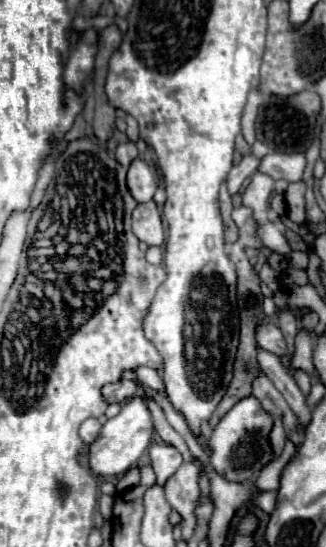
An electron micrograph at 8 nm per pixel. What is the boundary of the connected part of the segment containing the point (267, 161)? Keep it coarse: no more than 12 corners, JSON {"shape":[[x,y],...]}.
{"shape":[[268,153],[258,171],[274,181],[302,181],[306,157]]}

